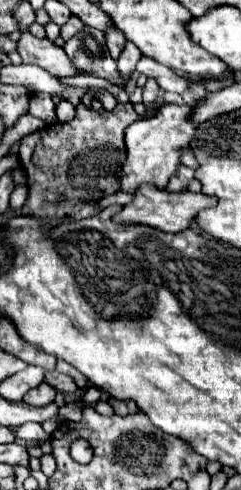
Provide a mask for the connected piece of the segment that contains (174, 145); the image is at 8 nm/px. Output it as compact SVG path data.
M164 104L158 108L158 112L148 120L138 120L130 128L126 128L126 166L122 168L122 190L134 192L140 184L152 184L156 188L166 188L170 176L180 166L180 154L182 150L190 148L190 140L194 138L194 132L198 124L192 120L194 106L178 106L178 104Z

